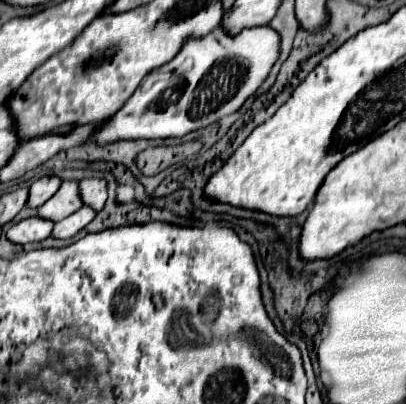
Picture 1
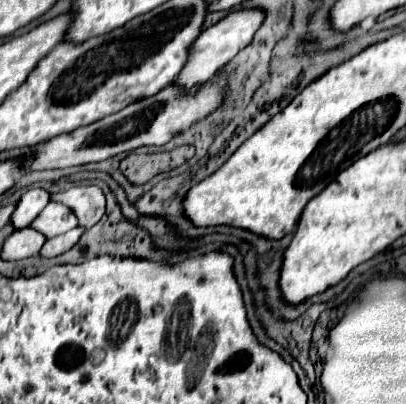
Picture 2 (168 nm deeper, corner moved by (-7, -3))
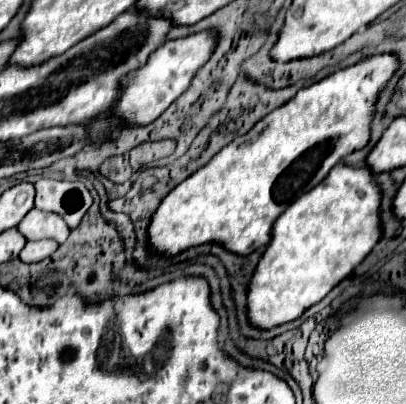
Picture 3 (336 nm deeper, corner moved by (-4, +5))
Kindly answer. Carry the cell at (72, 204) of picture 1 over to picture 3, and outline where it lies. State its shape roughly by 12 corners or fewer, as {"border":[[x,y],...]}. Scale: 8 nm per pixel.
{"border":[[32,208],[20,232],[28,240],[52,238],[60,244],[70,234],[56,212]]}

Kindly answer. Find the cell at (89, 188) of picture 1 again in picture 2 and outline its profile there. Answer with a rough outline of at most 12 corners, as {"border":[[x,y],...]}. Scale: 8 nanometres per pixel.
{"border":[[75,186],[51,194],[85,230],[105,212],[97,186]]}

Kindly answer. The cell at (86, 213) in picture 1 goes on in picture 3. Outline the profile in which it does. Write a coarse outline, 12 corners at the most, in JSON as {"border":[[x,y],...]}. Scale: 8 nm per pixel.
{"border":[[34,240],[20,252],[22,262],[40,262],[58,248],[56,240]]}

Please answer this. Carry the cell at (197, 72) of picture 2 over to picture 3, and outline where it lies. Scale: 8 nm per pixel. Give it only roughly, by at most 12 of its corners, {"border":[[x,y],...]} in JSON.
{"border":[[216,30],[164,42],[110,110],[156,120],[212,58]]}

